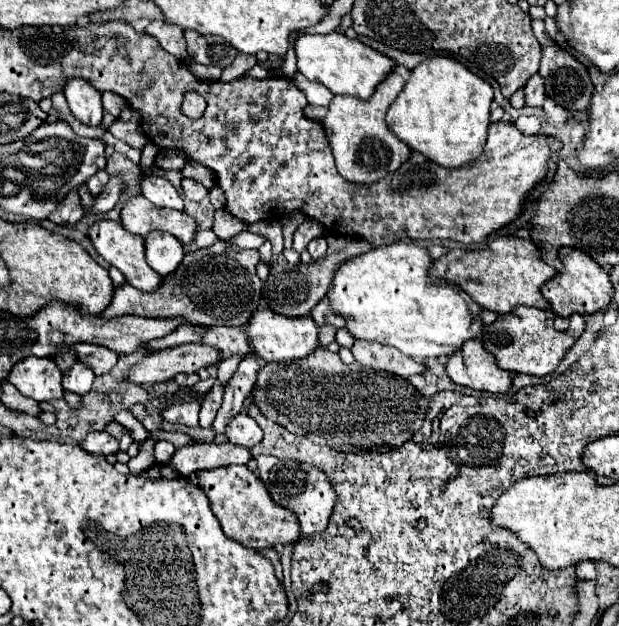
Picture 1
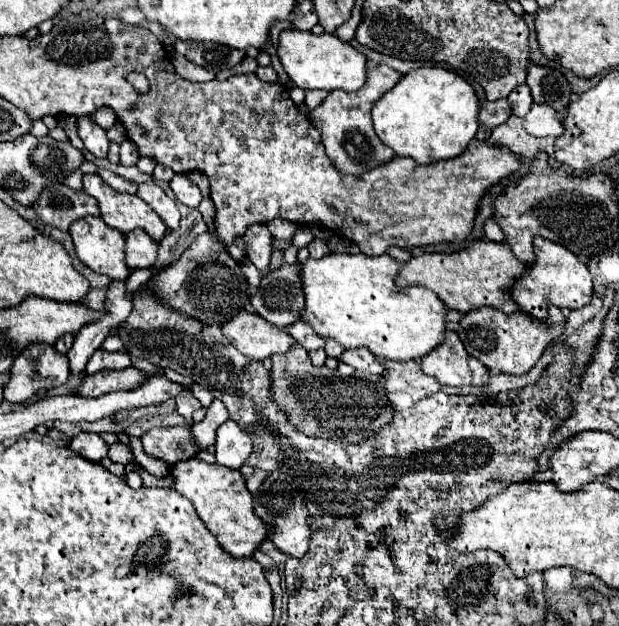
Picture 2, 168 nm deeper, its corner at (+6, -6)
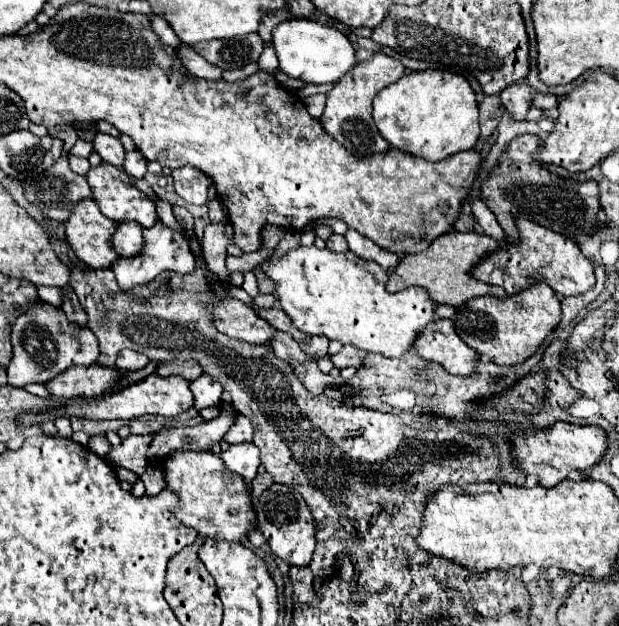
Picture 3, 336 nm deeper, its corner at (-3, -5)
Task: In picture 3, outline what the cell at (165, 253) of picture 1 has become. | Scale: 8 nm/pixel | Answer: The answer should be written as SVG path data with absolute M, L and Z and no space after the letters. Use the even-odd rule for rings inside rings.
M133 221L119 225L119 229L113 237L113 247L117 249L117 253L121 253L121 257L135 257L137 253L141 253L145 247L141 225L137 225Z

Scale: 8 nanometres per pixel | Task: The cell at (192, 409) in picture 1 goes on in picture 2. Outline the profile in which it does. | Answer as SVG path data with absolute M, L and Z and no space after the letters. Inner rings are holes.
M184 388L184 390L180 392L180 396L176 398L176 412L182 414L186 420L192 420L192 414L194 414L198 408L202 408L200 400L190 392L190 388Z

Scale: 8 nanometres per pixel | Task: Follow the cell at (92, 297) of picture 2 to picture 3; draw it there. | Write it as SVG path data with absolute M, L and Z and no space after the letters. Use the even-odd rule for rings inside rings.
M37 287L37 293L39 293L39 297L41 297L45 303L63 305L63 289L55 289L55 287Z

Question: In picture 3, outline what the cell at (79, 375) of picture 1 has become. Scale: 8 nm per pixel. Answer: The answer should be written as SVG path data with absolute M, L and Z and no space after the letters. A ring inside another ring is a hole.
M157 221L157 225L153 229L145 229L145 249L137 257L129 257L129 259L121 257L121 261L117 261L117 265L113 265L113 271L115 271L121 291L131 293L133 287L147 285L165 269L185 275L185 273L193 271L193 267L195 267L195 259L193 259L193 253L189 249L185 237L177 231L167 229L161 221Z

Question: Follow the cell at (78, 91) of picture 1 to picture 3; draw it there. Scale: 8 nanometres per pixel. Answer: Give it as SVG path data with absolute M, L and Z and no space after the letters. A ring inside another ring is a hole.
M95 133L95 139L93 139L93 149L101 155L101 159L109 165L115 165L115 167L121 167L123 165L123 159L125 159L125 149L121 145L121 141L117 137L109 137L105 133Z

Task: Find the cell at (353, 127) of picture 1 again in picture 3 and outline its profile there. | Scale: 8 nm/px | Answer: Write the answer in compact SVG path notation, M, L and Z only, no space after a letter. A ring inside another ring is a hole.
M375 53L371 61L357 63L353 67L353 73L347 73L327 93L327 105L319 119L321 125L337 143L347 147L355 155L373 155L373 153L389 151L389 143L381 137L379 129L375 127L375 121L371 115L371 103L381 89L399 81L403 75L405 75L405 67L401 65L401 61L397 61L385 53Z

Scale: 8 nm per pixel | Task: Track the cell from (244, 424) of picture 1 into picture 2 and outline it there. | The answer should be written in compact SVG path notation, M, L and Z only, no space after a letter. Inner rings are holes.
M232 420L224 422L218 428L218 440L216 440L216 462L220 466L240 470L242 464L252 454L252 442L246 436L244 430Z

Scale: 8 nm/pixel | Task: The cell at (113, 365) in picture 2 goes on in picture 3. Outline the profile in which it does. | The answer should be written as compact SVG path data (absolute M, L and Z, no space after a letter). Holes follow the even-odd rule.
M123 349L123 351L117 355L117 361L115 361L117 369L121 369L121 371L139 371L139 369L143 369L147 363L149 363L149 359L147 359L145 355L141 355L141 353L133 351L133 349Z

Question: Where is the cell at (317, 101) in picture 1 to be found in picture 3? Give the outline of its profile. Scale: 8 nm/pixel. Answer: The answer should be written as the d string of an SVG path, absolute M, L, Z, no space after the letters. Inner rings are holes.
M315 95L315 97L309 97L309 99L305 101L307 111L309 111L311 117L315 117L315 119L321 117L321 113L323 113L323 109L325 109L325 103L327 103L327 95Z

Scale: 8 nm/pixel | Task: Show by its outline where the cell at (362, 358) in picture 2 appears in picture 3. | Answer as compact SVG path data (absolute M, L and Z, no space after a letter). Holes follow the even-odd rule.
M345 345L331 359L333 359L333 365L335 367L341 367L343 369L343 367L359 367L359 365L363 365L363 357L365 357L365 353L361 349L357 349L353 345Z

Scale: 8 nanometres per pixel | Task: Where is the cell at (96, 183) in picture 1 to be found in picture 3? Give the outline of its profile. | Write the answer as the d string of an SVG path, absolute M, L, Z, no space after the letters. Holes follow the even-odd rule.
M101 163L101 165L89 169L87 183L89 183L91 191L93 191L95 203L99 205L99 209L101 209L101 213L105 217L109 217L113 221L119 221L119 223L123 223L123 221L137 221L137 223L141 223L147 229L157 223L159 217L157 217L157 211L155 211L155 203L143 191L135 189L129 183L129 179L127 179L123 169L113 167L109 163Z

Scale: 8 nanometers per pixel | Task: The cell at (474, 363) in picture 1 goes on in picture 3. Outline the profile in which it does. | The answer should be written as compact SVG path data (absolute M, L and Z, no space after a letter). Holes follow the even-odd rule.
M439 319L425 327L417 339L415 351L429 363L441 365L451 375L473 375L477 371L479 355L461 341L451 319Z

